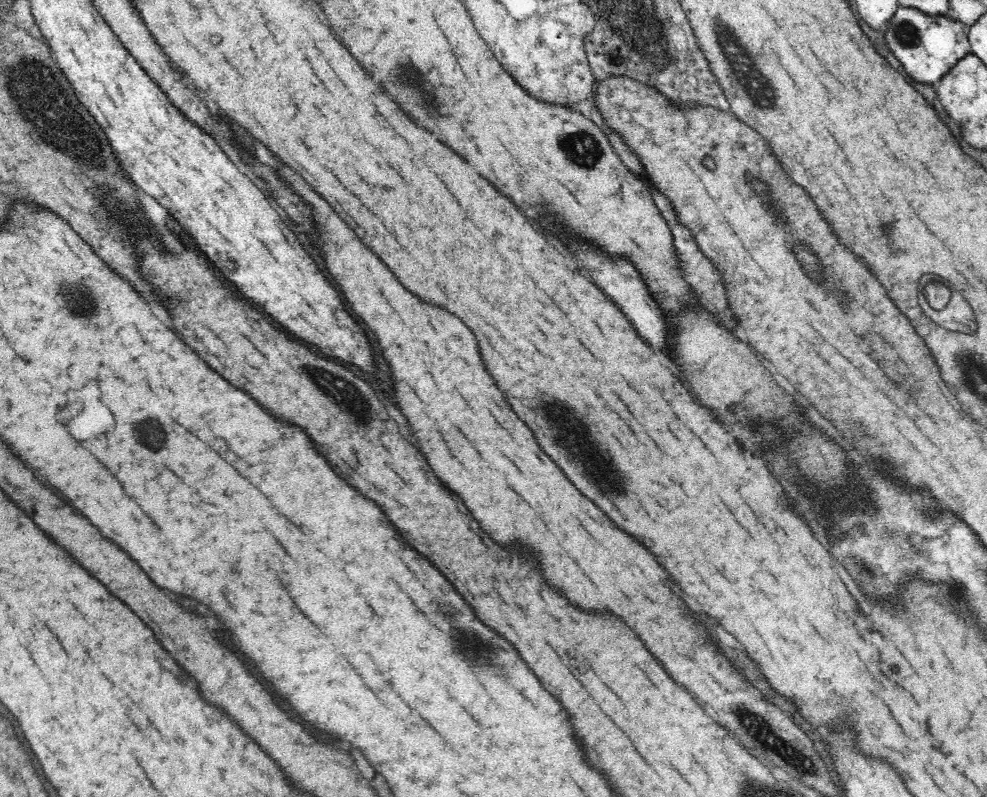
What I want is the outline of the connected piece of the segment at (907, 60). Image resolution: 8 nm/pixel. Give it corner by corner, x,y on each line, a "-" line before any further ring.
900,6
886,28
888,48
916,82
935,85
961,58
971,53
964,24
946,15
929,15
920,9

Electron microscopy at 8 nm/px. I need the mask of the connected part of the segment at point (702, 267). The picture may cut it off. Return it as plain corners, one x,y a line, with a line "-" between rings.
650,186
650,192
652,192
652,198
654,198
656,206
660,208
662,216
668,220
668,226
670,226
670,230
672,230
674,248
676,248
676,252
680,252
680,254
676,254
676,260
678,260
680,266
684,266
682,276
684,276
684,278
688,280
688,284
696,290
698,296
704,296
702,302
704,302
708,308
712,306
712,310
724,310
724,308
726,308
726,292
724,292
724,278
722,278
722,272
712,264
712,260
706,260
706,256
700,254
700,246
694,242
692,232
690,232
684,224
680,224
680,222
676,220
676,212
674,212
674,208
672,208
672,202
670,202
666,196
662,196
662,192
658,192
658,190
652,188
652,186

